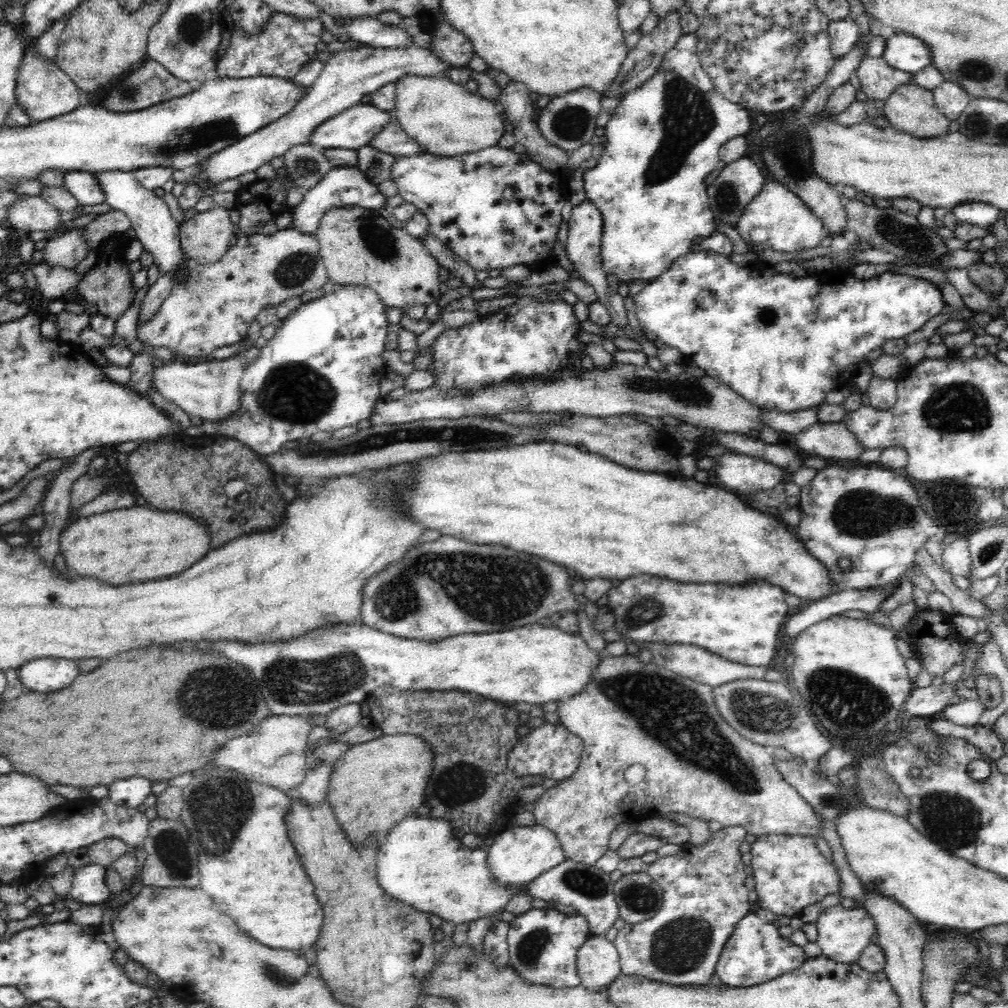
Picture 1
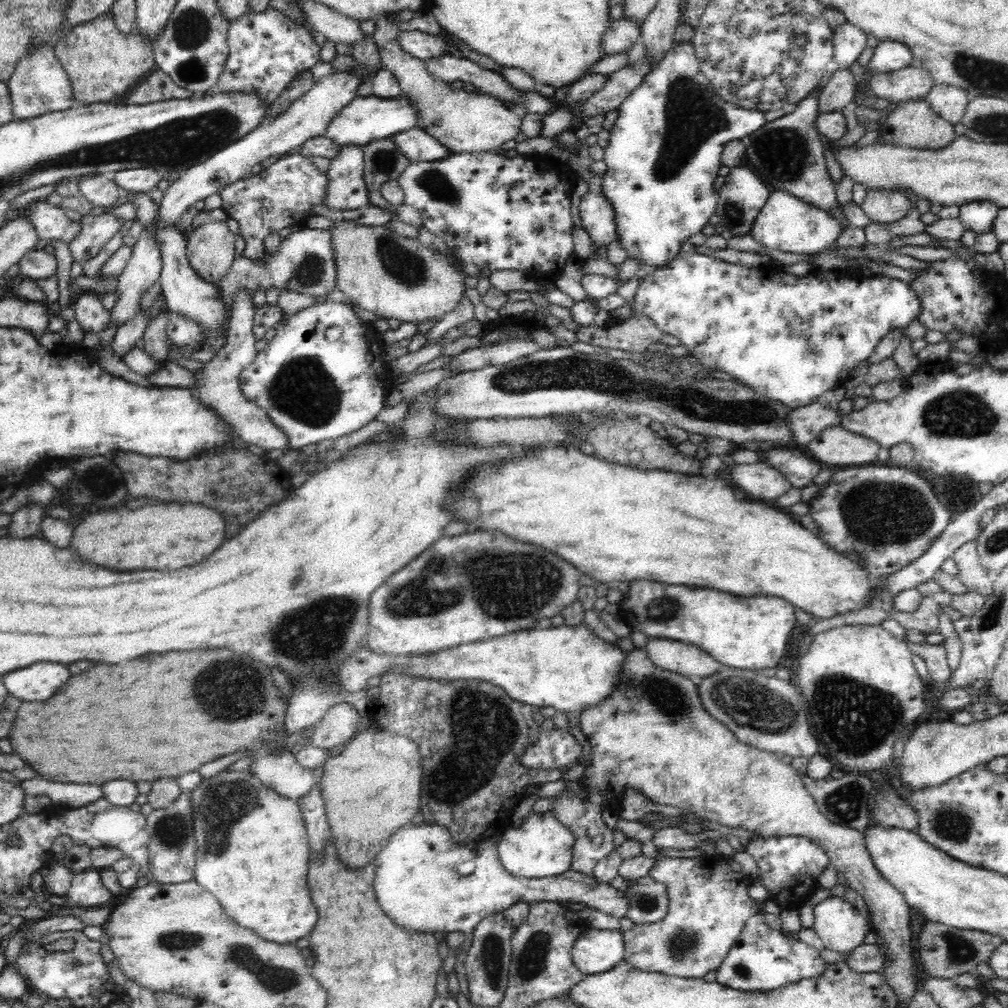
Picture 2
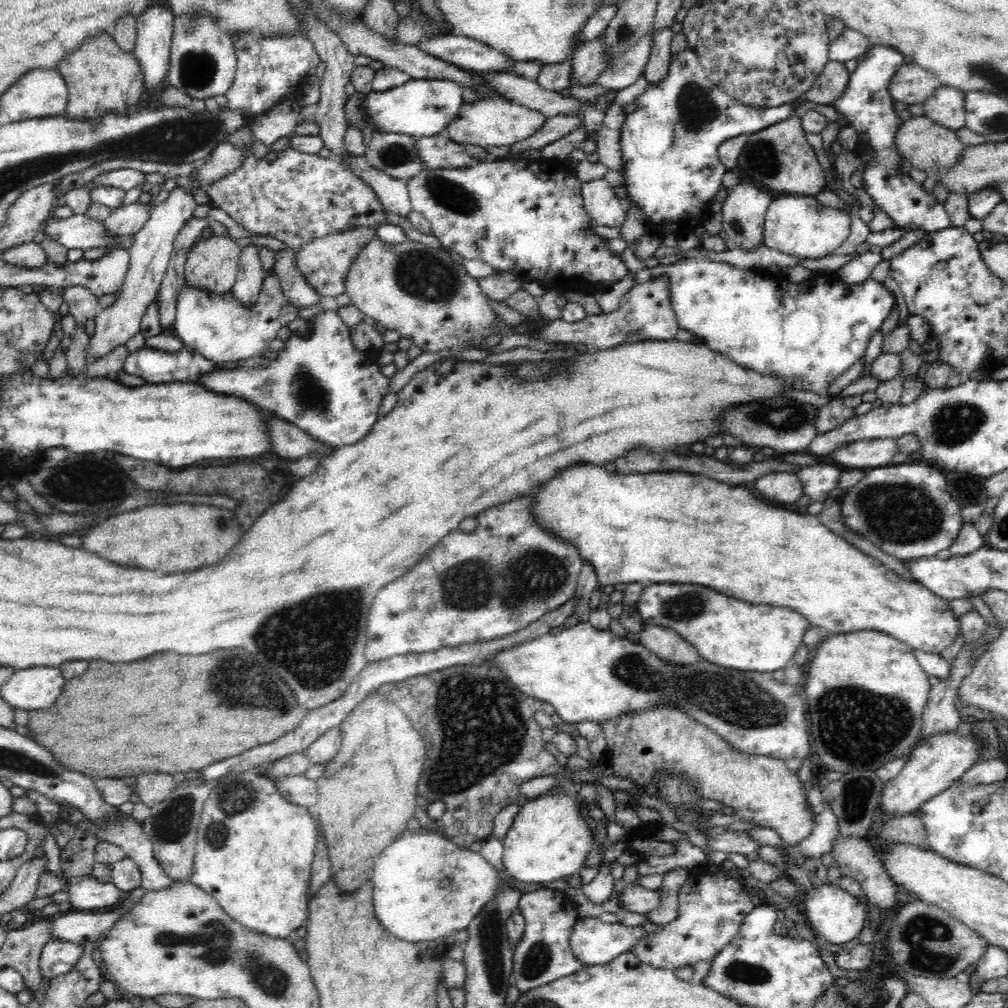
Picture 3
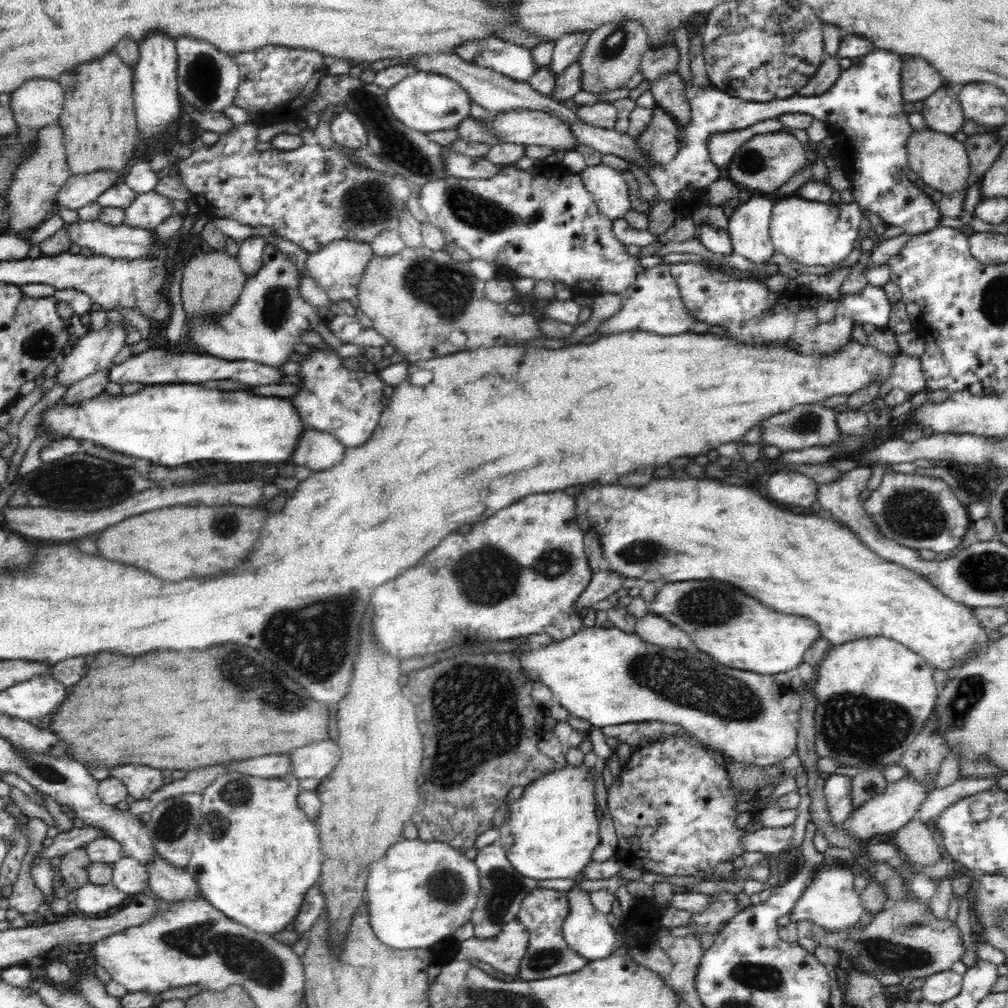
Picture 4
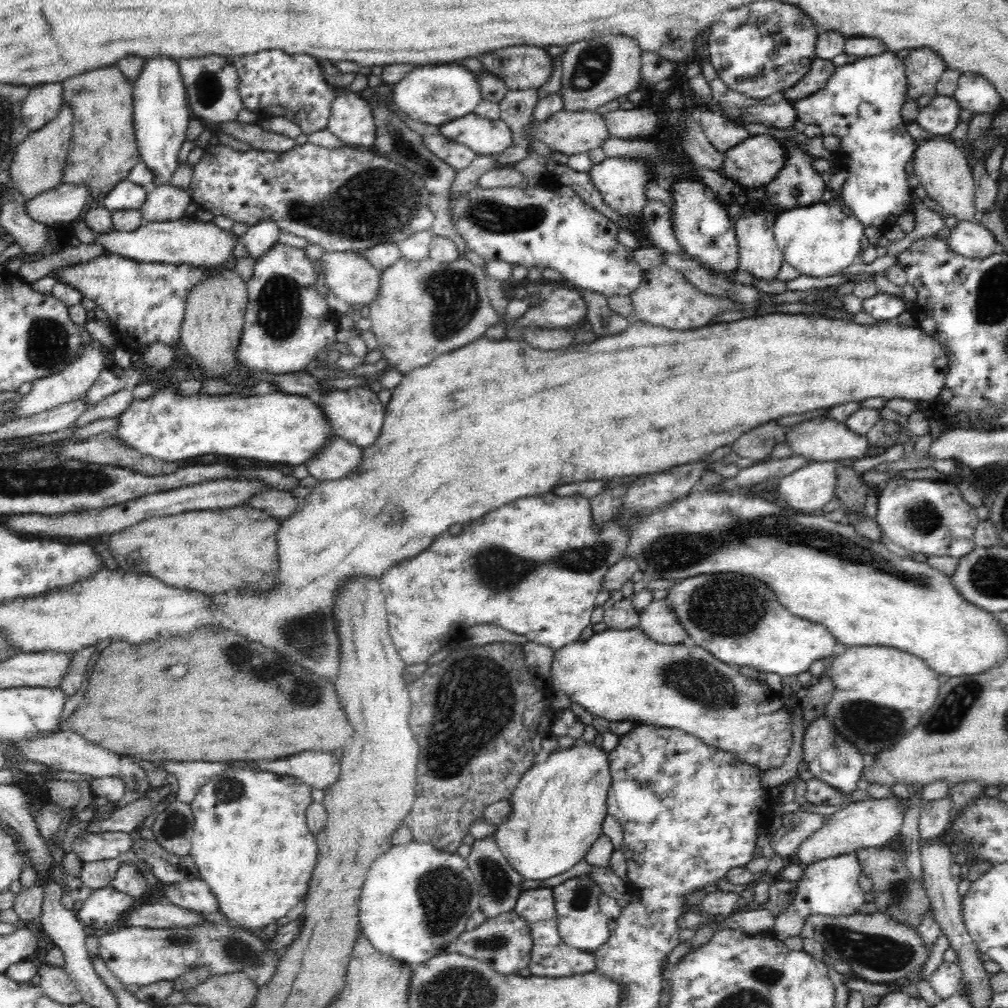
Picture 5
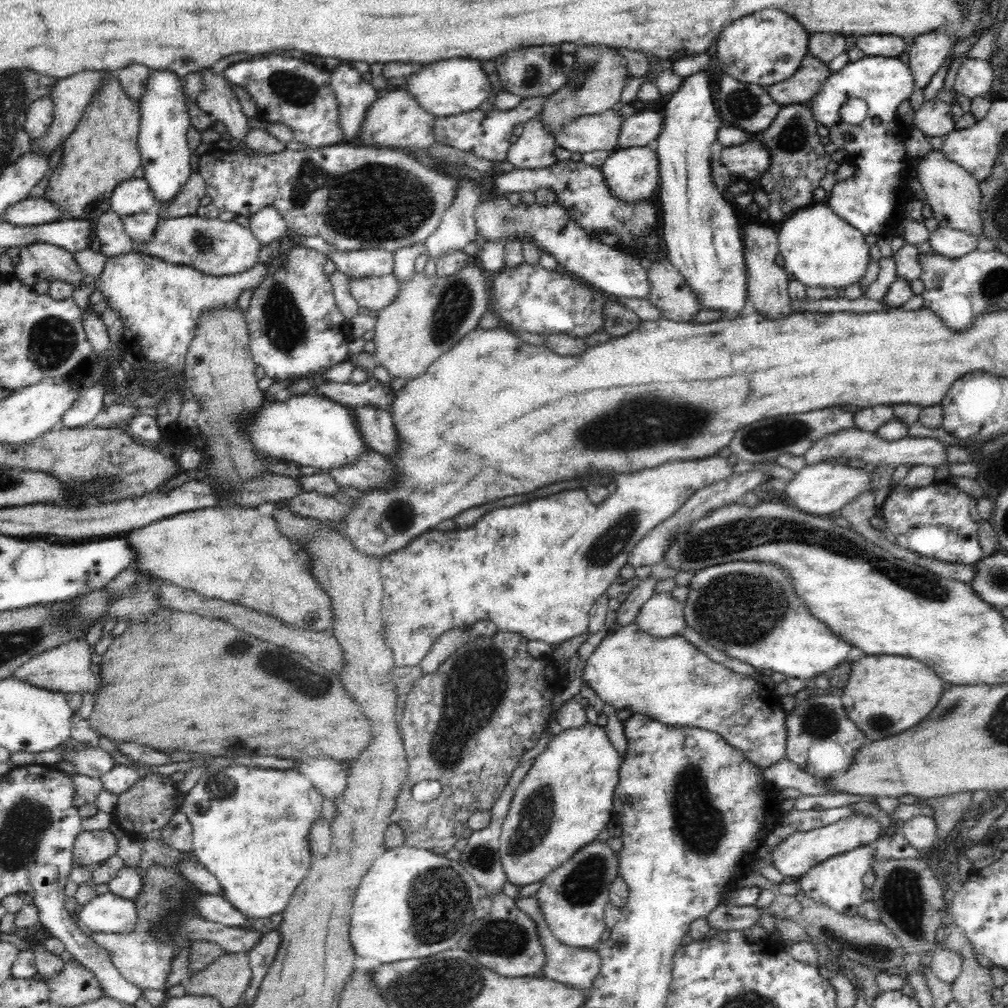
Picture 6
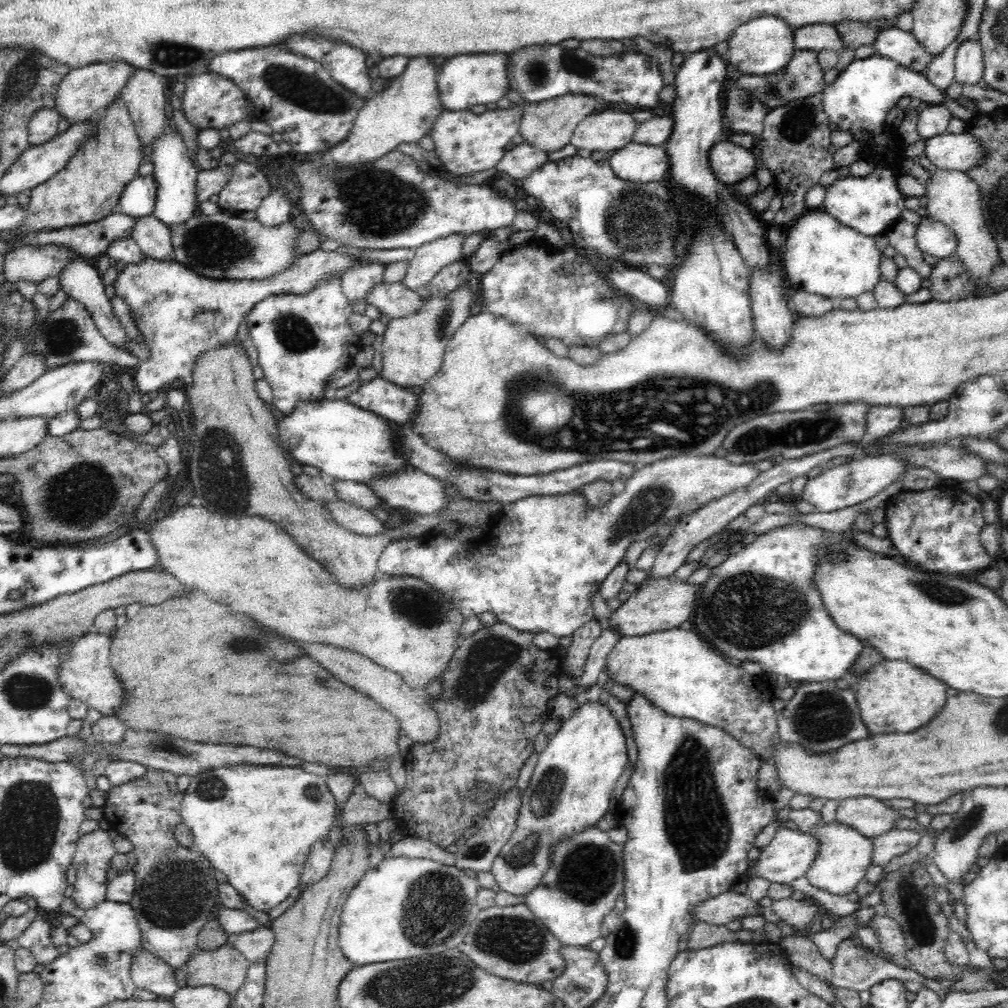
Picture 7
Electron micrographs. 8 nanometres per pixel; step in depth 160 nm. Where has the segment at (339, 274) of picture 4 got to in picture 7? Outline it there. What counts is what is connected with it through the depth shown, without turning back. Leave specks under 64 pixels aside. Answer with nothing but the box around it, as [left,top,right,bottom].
[366,281,426,319]

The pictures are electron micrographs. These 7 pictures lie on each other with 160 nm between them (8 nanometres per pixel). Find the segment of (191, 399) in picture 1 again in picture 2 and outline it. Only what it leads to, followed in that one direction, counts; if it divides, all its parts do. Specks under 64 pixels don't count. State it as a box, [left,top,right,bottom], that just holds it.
[190,290,289,452]

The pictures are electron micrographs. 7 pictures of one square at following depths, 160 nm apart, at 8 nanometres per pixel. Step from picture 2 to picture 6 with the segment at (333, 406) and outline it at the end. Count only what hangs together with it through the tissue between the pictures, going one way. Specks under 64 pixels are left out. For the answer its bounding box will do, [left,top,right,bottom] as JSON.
[351,406,398,456]

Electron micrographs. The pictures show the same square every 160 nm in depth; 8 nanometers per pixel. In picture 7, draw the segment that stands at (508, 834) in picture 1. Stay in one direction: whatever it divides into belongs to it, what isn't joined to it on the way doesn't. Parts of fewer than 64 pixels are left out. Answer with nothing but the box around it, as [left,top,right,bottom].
[491,701,629,896]

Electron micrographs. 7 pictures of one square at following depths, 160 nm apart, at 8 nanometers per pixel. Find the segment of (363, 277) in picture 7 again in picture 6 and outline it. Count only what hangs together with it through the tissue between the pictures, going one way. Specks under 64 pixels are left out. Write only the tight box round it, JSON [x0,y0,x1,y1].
[326,248,395,279]

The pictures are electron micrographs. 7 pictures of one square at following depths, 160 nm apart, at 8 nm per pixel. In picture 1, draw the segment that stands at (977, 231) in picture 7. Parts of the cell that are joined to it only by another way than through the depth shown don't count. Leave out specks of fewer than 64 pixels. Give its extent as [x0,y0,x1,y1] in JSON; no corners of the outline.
[885,80,951,138]

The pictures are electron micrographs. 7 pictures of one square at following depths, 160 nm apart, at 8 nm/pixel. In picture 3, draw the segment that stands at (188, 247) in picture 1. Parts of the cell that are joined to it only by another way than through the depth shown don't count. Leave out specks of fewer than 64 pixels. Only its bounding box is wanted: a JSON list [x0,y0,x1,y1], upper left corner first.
[184,235,240,295]

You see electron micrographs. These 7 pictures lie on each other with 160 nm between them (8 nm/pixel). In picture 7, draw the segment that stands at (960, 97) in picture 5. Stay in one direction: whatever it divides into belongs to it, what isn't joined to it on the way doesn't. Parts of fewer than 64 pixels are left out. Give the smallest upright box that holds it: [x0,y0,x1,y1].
[955,38,983,84]

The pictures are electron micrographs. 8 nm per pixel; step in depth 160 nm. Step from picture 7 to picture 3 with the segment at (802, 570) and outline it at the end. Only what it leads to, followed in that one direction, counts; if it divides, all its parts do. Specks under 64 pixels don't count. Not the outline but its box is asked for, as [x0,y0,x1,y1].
[634,583,810,672]

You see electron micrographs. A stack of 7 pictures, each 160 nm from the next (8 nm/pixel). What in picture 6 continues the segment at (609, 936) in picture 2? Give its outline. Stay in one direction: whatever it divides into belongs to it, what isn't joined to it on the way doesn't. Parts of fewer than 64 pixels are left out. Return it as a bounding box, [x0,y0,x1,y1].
[535,839,619,949]

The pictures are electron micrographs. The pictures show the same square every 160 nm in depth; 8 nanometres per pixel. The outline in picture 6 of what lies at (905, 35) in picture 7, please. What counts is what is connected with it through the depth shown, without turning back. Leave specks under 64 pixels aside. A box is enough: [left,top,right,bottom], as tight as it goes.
[854,34,908,58]

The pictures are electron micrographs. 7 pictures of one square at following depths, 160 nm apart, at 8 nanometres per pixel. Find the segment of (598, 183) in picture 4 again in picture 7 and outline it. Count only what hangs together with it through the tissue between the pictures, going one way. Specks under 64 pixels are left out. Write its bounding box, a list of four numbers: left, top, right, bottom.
[608,144,670,182]

